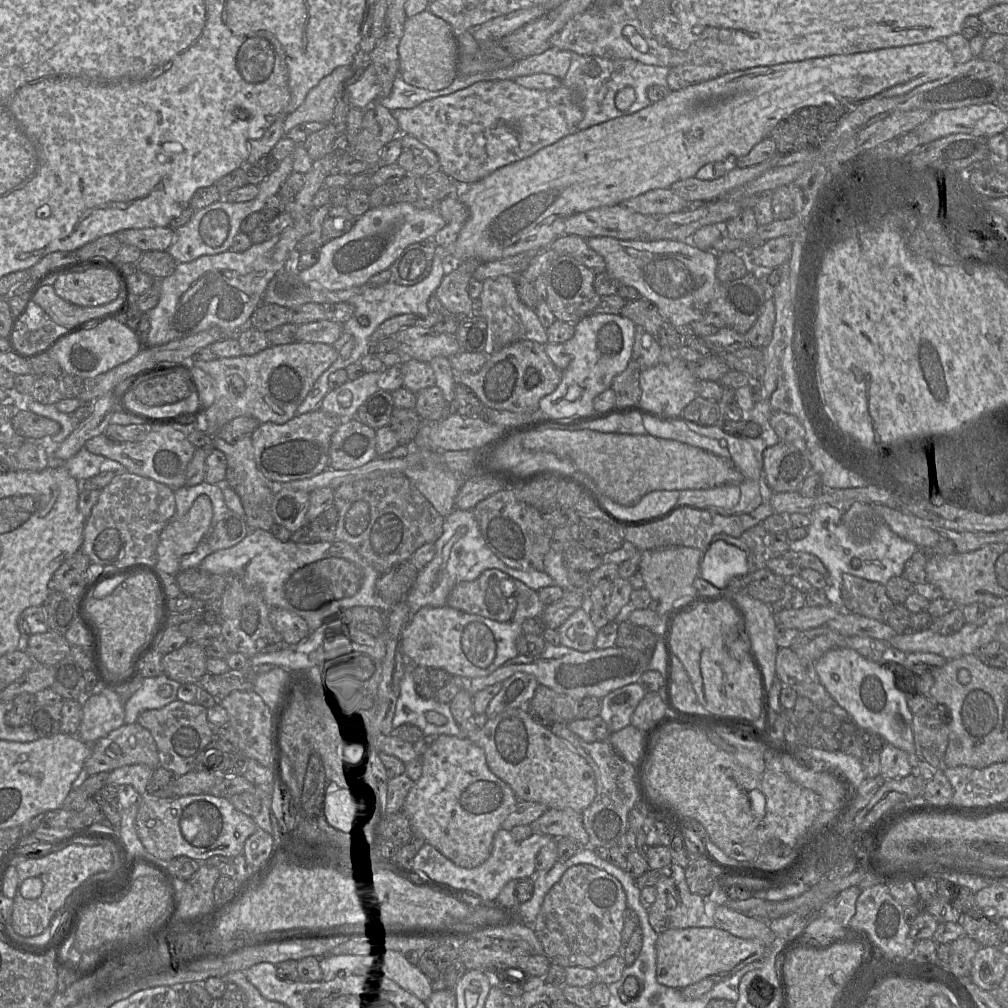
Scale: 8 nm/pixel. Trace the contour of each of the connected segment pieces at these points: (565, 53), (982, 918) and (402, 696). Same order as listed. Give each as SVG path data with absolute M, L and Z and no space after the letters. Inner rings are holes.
M551 46L543 53L524 57L506 67L509 67L515 76L544 73L562 80L570 67L571 60L572 51Z
M979 908L978 911L962 913L960 924L963 926L965 935L978 941L981 946L1000 946L1002 930L998 920L986 917Z
M406 659L406 672L400 683L400 693L397 699L392 727L402 724L417 726L424 735L449 735L466 738L458 723L452 716L450 704L441 703L434 697L423 699L415 689L415 682L411 676L411 663ZM436 711L446 718L446 724L438 726L426 720L426 712Z

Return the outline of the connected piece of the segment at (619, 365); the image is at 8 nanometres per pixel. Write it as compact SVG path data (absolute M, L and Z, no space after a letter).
M591 313L576 324L575 333L571 339L563 344L566 352L571 356L571 363L562 371L561 381L554 392L539 401L541 416L550 421L574 422L576 420L593 420L602 418L600 412L595 412L593 400L603 391L610 388L614 377L622 373L632 358L635 341L636 325L620 314Z

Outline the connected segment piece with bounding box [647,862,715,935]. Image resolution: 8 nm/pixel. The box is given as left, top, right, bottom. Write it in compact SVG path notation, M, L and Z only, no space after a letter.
M671 862L668 866L657 871L659 879L655 885L656 899L647 909L647 914L651 927L658 935L669 929L715 927L714 920L705 913L704 899L689 890L684 868Z

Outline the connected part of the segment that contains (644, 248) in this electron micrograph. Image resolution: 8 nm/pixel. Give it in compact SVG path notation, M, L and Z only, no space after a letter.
M607 236L590 237L586 241L592 250L604 258L605 271L610 276L626 286L635 288L643 298L654 303L660 313L678 329L684 329L686 325L703 318L720 285L716 277L718 254L712 250L700 250L690 241L620 240Z

